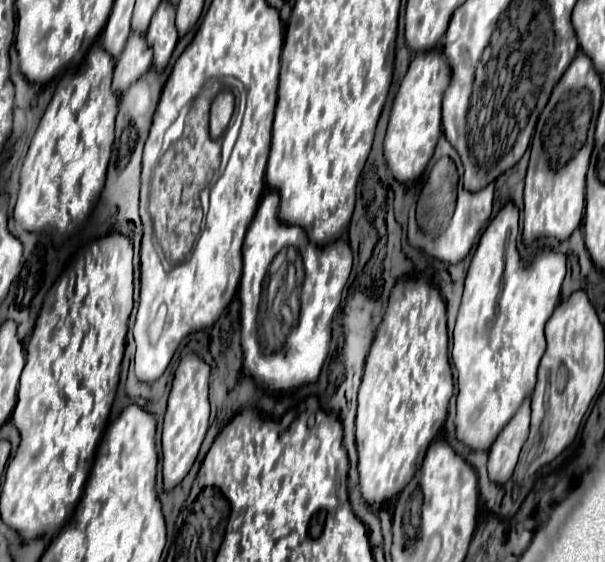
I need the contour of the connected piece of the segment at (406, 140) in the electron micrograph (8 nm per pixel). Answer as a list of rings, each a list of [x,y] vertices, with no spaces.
[[[433,48],[427,52],[413,54],[391,106],[383,148],[389,170],[397,180],[405,184],[415,182],[423,174],[429,158],[433,156],[437,138],[441,134],[441,100],[445,96],[449,82],[451,68],[443,50]]]

